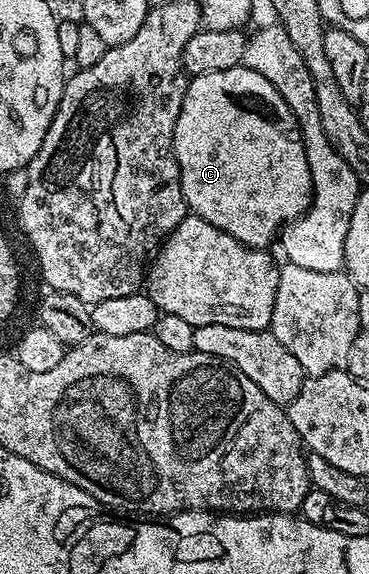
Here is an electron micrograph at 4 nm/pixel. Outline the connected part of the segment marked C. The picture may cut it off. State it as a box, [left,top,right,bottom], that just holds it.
[173,64,311,248]

